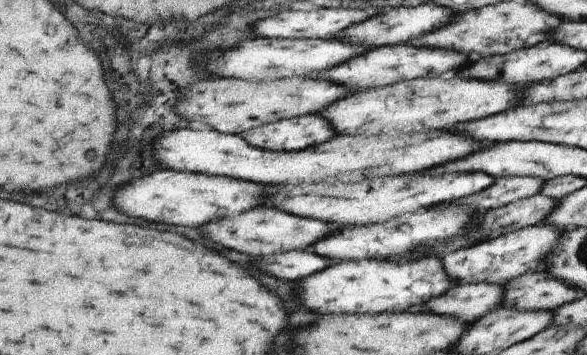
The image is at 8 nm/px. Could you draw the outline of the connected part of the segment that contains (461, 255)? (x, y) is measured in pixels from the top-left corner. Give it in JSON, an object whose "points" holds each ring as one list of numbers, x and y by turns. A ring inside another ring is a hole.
{"points":[[546,224,522,227,514,232,478,241,475,245,450,251,440,258,445,275,454,284,490,283,502,285,526,272,544,270,543,260,553,246,561,239,562,231,555,231]]}

